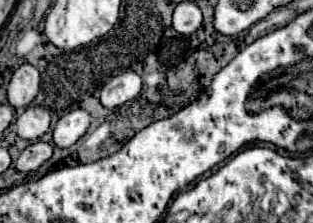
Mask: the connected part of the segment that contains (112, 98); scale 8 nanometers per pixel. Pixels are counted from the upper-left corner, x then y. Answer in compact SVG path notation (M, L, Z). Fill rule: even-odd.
M124 72L120 76L114 76L110 82L102 86L100 102L106 108L116 108L126 104L128 100L134 100L142 90L142 78L136 72Z

